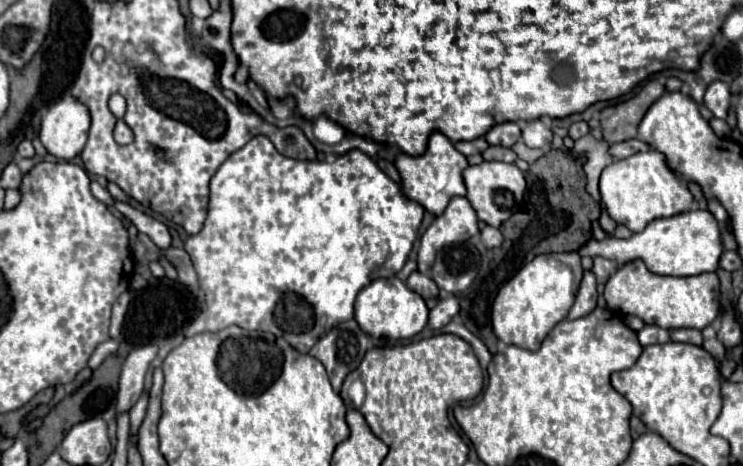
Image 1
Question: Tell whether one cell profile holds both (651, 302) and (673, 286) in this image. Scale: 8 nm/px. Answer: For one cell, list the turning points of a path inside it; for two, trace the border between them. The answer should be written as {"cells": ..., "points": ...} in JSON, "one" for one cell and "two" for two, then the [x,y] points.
{"cells":"one","points":[[665,285],[671,281]]}

